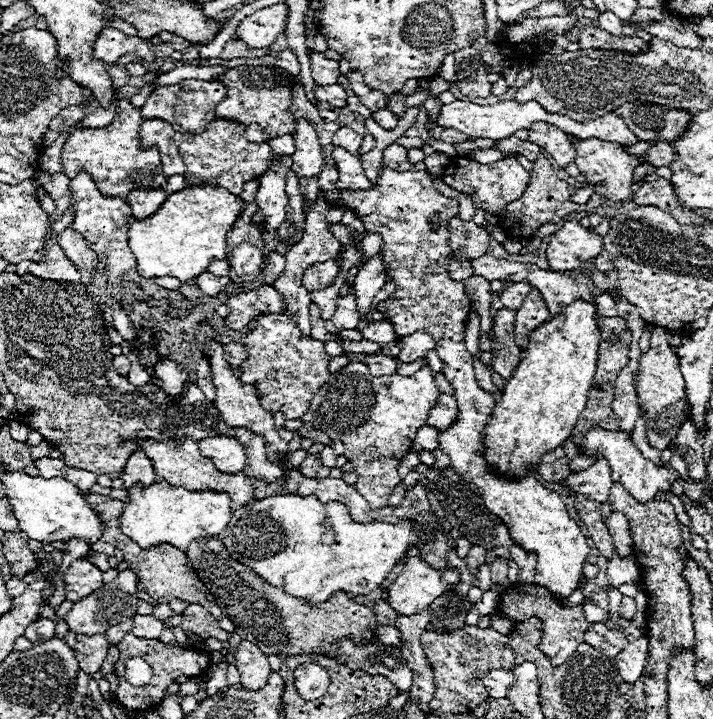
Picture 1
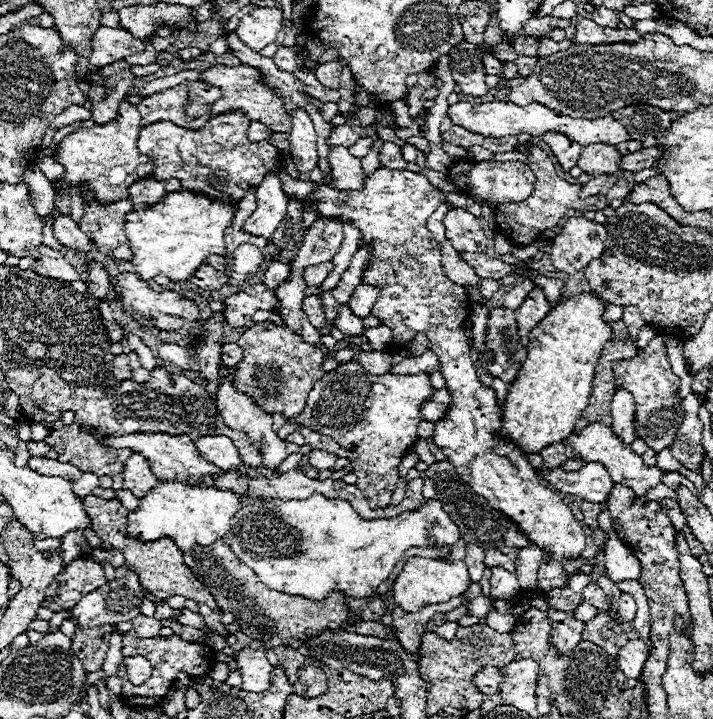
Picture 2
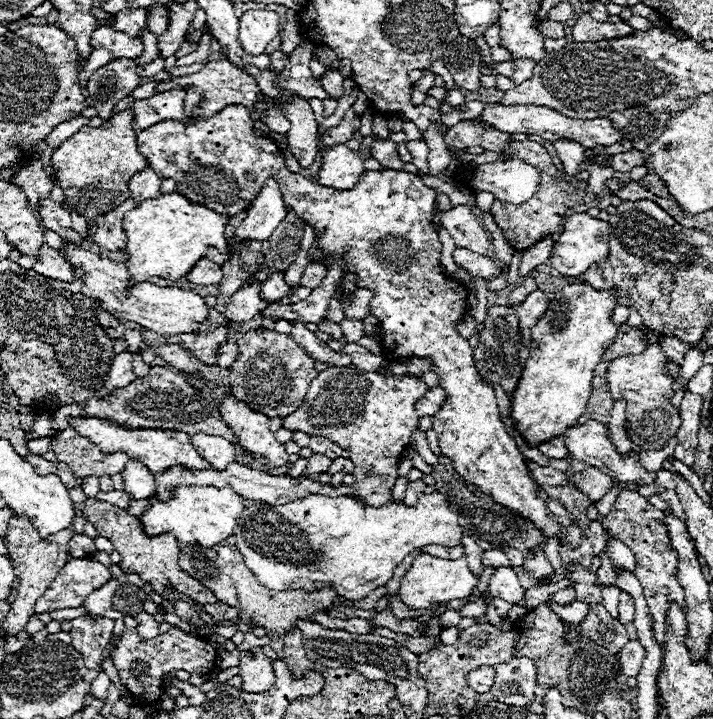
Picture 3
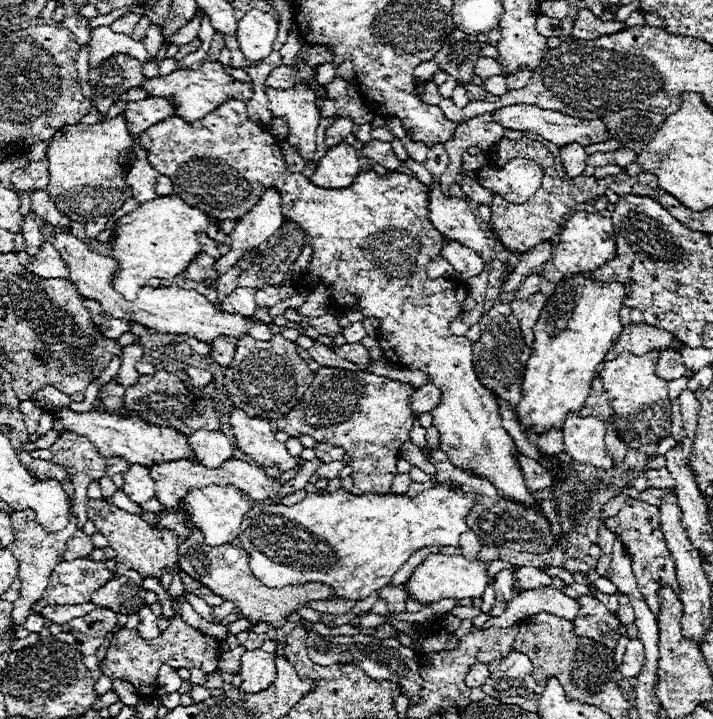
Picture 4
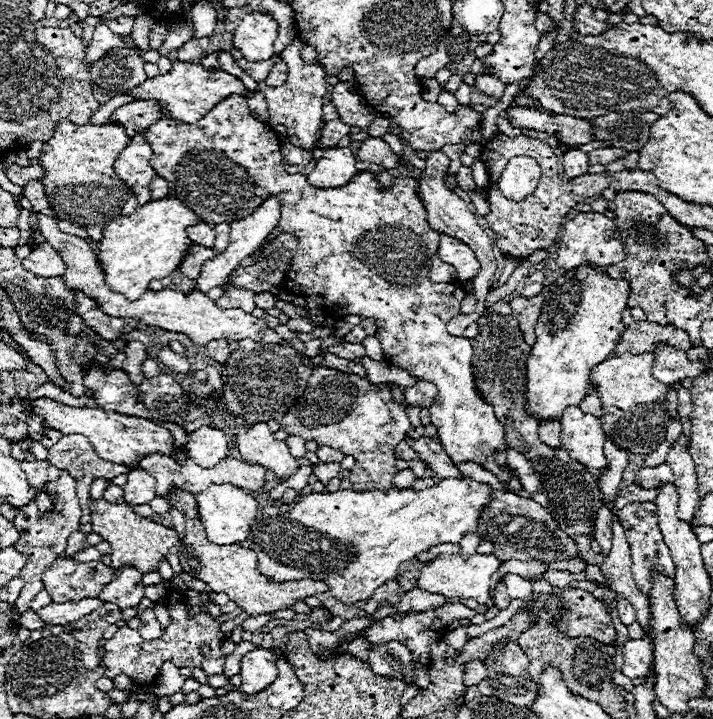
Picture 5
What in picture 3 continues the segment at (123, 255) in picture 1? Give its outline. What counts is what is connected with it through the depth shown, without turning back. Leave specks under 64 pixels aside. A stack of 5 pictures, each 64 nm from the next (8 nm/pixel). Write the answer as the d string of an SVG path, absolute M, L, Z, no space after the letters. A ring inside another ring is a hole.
M132 198L124 200L120 206L116 206L114 210L96 216L94 222L96 226L88 226L88 236L102 248L102 250L110 250L110 252L122 252L126 248L126 234L122 230L122 218L128 210L134 210L136 204Z

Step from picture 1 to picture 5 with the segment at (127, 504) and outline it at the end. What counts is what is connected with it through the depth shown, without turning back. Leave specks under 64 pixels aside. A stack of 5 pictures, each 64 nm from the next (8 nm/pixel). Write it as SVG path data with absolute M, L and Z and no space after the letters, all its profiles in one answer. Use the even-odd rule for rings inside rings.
M212 484L208 490L196 494L196 506L198 506L198 518L202 520L202 526L206 530L206 536L214 544L238 544L246 538L250 530L250 520L254 518L258 510L258 502L254 496L244 492L242 488L236 488L232 484Z

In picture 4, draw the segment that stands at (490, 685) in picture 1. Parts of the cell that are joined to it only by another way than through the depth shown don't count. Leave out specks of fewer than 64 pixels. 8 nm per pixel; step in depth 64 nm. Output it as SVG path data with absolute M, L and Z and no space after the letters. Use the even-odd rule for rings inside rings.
M476 664L466 674L466 686L470 686L470 688L482 688L488 678L490 678L488 666L486 664Z

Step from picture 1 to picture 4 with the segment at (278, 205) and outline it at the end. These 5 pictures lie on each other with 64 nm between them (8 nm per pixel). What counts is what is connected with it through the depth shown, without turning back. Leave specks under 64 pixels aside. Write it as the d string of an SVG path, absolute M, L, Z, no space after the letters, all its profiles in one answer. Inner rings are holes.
M268 188L236 224L234 232L230 234L230 250L220 260L216 260L216 270L222 274L232 268L244 252L266 242L278 230L278 226L282 226L282 222L282 198L276 188Z

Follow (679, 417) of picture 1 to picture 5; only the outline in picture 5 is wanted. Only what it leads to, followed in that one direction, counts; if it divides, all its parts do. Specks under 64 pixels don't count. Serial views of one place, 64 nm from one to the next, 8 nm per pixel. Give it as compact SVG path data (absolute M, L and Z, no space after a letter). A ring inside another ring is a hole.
M624 352L622 356L614 356L598 364L590 374L590 382L598 384L598 396L606 410L602 416L606 438L632 454L642 454L642 448L654 448L664 442L666 428L670 424L666 400L668 386L652 376L653 362L653 353L636 355Z

